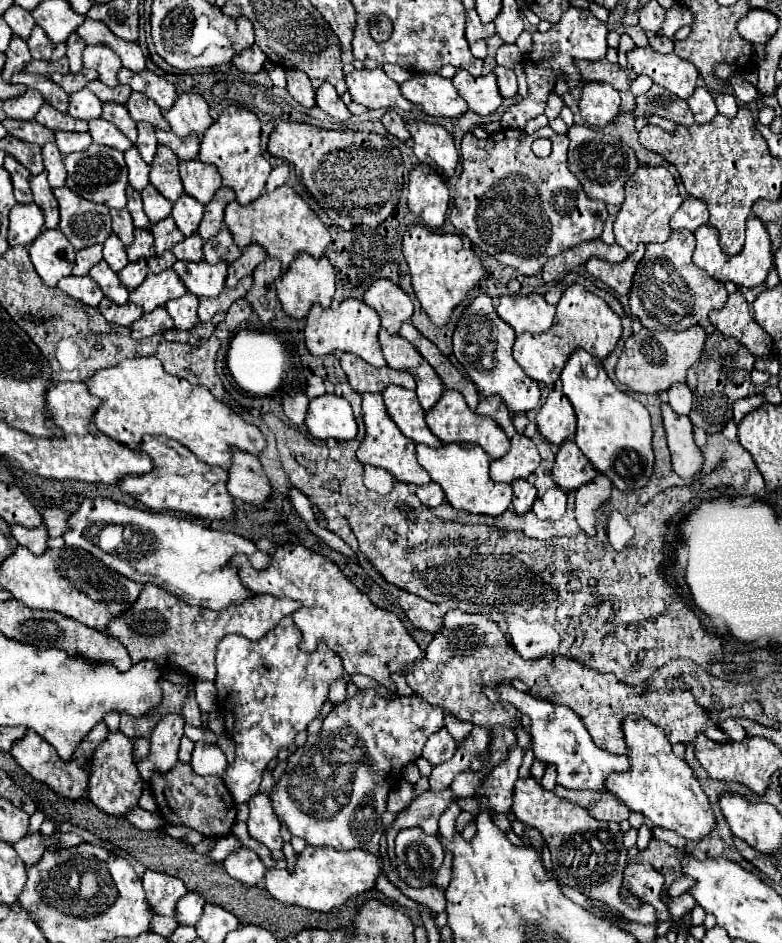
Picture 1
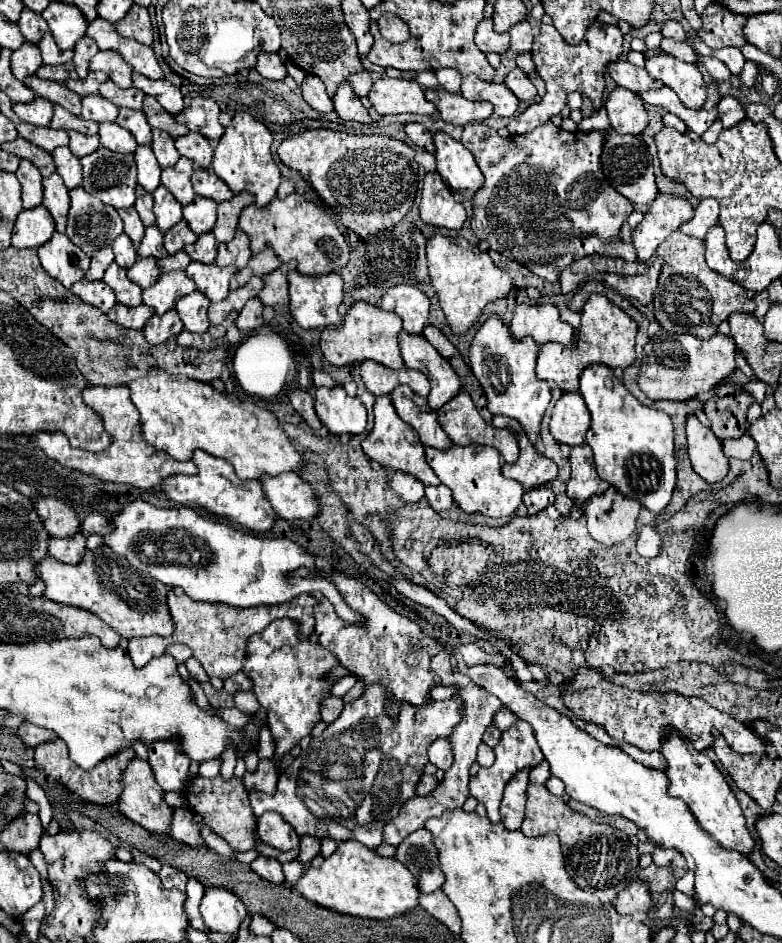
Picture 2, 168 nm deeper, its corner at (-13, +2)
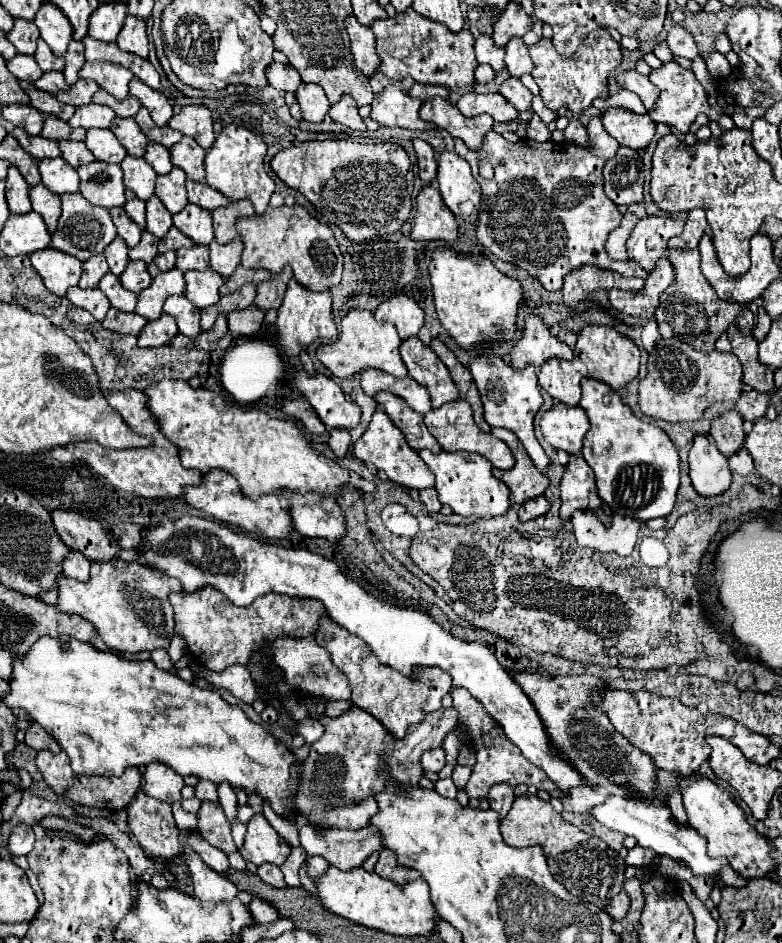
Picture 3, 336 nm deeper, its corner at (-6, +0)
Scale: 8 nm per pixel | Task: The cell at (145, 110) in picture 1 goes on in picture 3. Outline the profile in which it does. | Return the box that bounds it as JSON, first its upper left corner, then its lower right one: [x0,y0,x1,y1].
[135,106,183,148]

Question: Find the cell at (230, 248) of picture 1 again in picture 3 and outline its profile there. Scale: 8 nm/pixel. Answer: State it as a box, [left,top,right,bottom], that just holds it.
[209,236,243,278]

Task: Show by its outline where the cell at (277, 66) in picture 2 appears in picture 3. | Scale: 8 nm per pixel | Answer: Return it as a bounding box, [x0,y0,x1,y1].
[267,62,301,92]

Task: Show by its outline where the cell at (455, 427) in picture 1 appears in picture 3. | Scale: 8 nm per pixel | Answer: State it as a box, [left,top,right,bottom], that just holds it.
[425,400,515,470]

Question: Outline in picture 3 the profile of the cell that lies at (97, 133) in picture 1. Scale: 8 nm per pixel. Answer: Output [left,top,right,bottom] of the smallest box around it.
[85,128,127,164]

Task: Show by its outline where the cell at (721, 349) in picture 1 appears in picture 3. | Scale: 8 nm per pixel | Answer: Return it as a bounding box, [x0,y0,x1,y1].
[711,410,745,456]

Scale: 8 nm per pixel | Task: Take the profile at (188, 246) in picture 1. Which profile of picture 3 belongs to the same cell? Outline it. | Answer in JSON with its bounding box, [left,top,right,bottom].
[177,246,209,270]

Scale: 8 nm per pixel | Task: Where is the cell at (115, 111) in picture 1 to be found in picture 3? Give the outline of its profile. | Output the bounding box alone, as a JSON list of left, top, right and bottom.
[111,118,147,156]

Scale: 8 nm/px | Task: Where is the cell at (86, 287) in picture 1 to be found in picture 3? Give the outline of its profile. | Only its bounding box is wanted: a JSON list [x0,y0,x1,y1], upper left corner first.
[65,286,111,320]

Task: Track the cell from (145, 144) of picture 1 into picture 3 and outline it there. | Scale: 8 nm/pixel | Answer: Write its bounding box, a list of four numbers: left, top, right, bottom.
[143,142,173,174]

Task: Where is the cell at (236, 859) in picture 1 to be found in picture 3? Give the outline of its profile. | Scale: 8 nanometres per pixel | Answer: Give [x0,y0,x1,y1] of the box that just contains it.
[257,864,285,888]

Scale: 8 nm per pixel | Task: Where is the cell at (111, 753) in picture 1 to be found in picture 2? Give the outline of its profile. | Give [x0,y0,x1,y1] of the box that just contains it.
[118,758,172,834]

